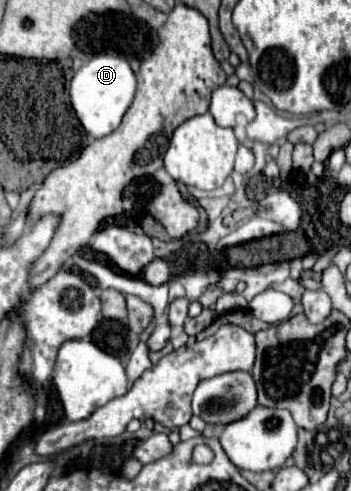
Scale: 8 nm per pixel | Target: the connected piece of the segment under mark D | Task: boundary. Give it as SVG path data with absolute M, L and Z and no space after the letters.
M99 53L95 57L91 57L91 61L81 65L77 69L77 73L73 75L69 95L71 95L71 105L73 105L81 125L85 127L85 131L91 137L105 137L105 135L113 133L119 127L125 111L129 109L129 105L133 101L135 87L137 87L135 73L133 73L129 61L121 55Z

